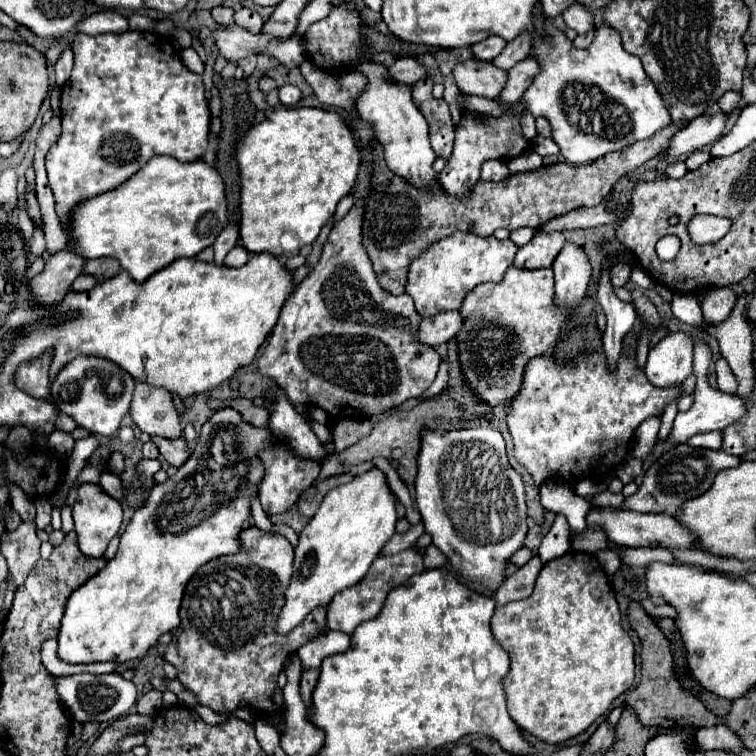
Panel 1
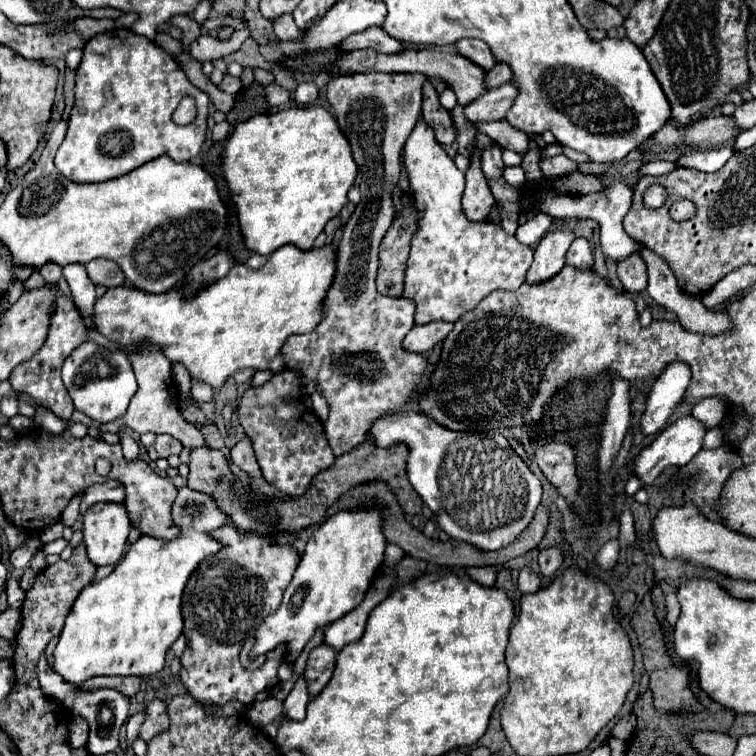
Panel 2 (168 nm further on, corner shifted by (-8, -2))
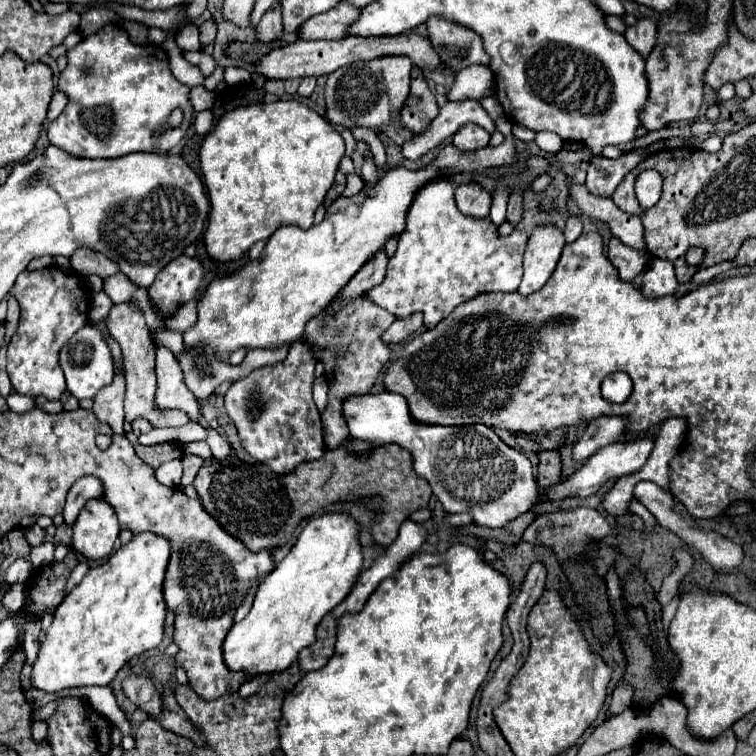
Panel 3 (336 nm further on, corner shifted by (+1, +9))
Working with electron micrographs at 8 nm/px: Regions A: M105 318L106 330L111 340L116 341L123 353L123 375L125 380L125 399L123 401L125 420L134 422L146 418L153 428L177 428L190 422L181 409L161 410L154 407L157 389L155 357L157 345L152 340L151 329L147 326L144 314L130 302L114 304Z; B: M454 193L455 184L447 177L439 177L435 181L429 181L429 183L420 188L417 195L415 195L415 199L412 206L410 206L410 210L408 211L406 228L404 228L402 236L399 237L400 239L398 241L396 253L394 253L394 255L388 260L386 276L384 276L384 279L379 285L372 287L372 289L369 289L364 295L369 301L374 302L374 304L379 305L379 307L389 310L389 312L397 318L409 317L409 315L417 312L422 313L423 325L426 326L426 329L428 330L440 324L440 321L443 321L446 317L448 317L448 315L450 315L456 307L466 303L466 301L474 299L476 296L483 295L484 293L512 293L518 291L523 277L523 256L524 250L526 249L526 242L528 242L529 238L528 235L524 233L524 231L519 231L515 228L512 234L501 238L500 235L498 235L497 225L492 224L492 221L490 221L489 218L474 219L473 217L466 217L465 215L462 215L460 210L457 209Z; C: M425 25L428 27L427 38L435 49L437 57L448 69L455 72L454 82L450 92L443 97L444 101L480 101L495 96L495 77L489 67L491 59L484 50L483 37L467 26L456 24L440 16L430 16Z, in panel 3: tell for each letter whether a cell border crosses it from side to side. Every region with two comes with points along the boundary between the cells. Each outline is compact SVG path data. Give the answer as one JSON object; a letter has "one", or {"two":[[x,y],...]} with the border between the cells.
{"A":"one","B":"one","C":{"two":[[488,66],[484,64],[470,64],[455,72]]}}

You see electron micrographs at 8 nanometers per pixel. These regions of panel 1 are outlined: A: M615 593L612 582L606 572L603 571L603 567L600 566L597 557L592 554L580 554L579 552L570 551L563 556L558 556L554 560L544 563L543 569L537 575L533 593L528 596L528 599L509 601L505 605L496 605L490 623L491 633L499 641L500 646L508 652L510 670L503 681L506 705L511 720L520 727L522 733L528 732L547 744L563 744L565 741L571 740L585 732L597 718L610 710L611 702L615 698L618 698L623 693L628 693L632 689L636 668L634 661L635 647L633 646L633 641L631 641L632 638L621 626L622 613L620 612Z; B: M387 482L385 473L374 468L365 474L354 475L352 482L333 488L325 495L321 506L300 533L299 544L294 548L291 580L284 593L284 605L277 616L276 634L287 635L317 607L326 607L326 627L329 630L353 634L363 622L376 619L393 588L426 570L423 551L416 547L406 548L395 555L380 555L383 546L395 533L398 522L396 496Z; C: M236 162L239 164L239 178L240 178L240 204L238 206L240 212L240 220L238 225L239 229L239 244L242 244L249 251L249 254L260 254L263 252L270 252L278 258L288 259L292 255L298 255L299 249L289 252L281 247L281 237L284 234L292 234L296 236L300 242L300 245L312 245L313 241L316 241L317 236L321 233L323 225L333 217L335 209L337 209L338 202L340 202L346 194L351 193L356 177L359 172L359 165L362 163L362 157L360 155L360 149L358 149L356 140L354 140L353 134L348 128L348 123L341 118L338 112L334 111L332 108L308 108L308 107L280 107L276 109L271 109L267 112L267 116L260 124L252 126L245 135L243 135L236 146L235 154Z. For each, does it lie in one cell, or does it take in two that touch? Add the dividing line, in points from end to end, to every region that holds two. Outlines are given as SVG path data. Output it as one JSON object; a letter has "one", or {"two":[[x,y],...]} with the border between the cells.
{"A":"one","B":{"two":[[380,555],[368,567],[367,573],[354,585],[341,590],[332,599],[328,607]]},"C":"one"}

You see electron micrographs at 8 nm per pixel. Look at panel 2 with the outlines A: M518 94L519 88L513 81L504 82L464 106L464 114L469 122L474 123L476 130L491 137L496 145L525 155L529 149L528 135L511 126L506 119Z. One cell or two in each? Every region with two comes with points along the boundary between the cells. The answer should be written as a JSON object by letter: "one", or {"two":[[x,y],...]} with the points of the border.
{"A":{"two":[[505,119],[476,121],[474,123]]}}

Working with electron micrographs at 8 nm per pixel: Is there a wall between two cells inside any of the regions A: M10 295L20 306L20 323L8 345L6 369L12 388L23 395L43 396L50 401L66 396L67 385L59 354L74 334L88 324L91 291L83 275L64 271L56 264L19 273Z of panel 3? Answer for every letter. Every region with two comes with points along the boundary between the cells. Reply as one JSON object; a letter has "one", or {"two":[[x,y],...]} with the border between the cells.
{"A":"one"}

